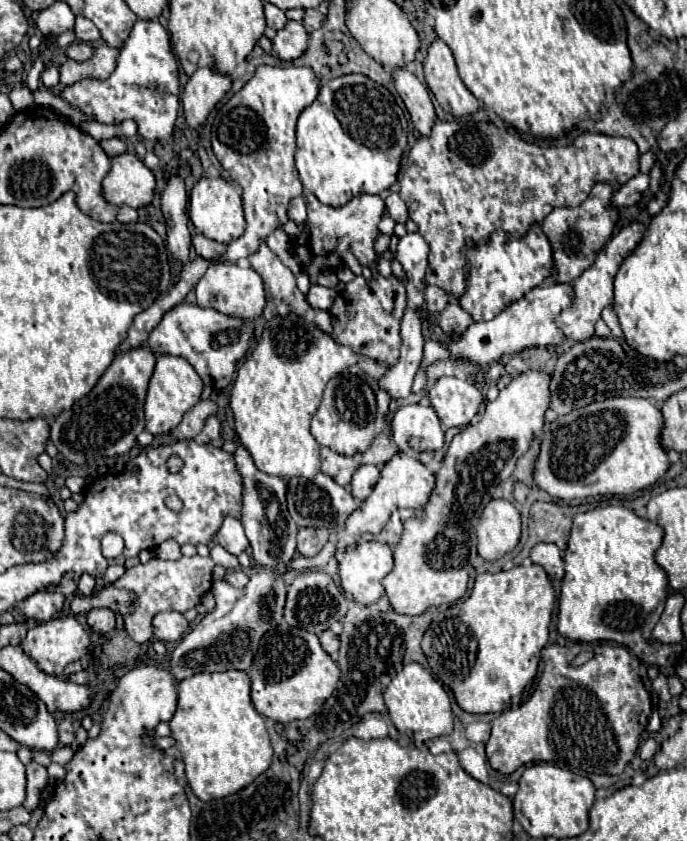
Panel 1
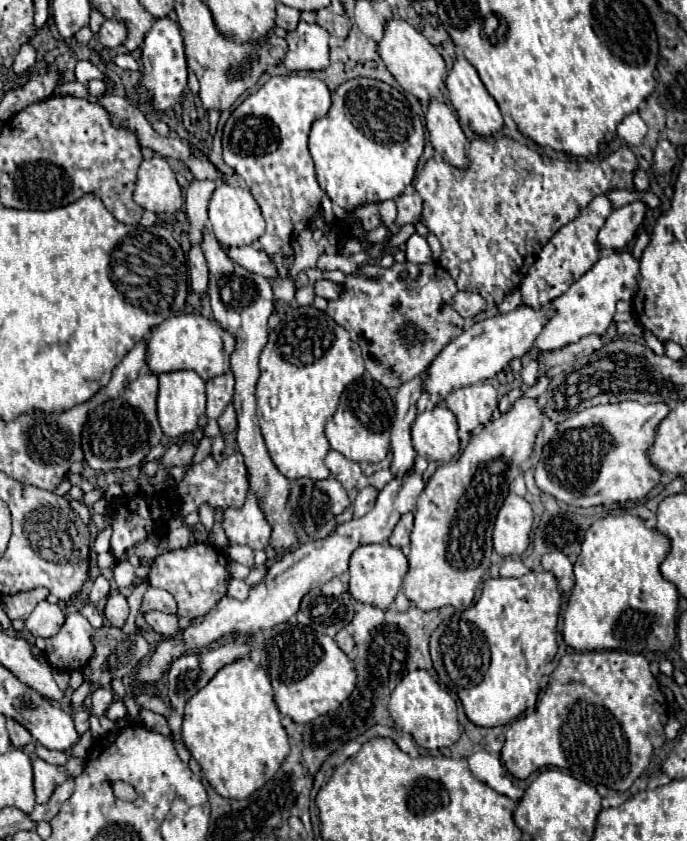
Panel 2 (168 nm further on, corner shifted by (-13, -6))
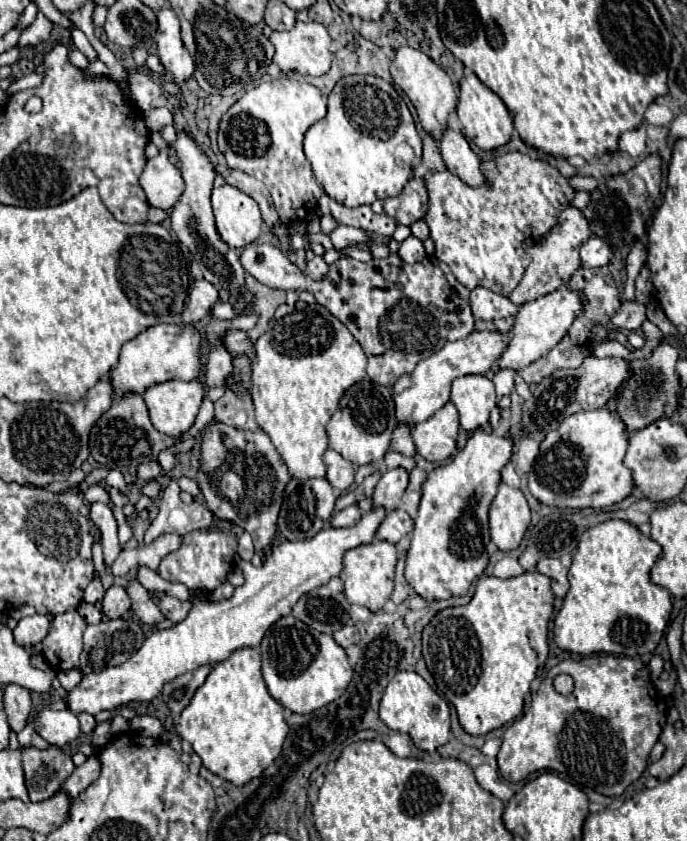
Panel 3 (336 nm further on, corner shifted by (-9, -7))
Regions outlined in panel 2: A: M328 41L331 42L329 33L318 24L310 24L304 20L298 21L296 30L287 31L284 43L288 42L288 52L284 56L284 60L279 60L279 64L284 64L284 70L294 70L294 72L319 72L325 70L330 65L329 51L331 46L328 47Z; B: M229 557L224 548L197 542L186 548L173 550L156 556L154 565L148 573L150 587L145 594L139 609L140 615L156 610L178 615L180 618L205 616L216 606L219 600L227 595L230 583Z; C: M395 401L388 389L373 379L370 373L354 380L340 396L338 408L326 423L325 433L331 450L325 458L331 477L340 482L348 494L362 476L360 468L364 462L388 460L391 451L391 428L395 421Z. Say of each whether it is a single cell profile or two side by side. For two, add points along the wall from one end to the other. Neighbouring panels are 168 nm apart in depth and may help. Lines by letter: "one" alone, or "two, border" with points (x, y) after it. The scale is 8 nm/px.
A: one
B: two, border (150, 586), (163, 588), (174, 598), (177, 614)
C: two, border (331, 449), (335, 449), (349, 459), (362, 464)

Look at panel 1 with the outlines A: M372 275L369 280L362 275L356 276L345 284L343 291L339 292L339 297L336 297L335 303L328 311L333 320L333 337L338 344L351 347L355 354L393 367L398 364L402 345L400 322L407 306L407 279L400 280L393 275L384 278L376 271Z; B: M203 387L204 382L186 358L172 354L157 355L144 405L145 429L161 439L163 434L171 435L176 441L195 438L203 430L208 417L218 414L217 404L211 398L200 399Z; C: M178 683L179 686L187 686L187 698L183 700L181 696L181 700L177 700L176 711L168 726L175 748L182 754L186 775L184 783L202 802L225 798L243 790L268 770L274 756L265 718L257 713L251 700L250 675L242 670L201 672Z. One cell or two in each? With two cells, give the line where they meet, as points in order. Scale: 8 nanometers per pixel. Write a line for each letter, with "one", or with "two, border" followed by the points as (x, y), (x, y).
A: one
B: two, border (200, 399), (182, 416), (182, 419), (174, 427), (171, 434)
C: one

